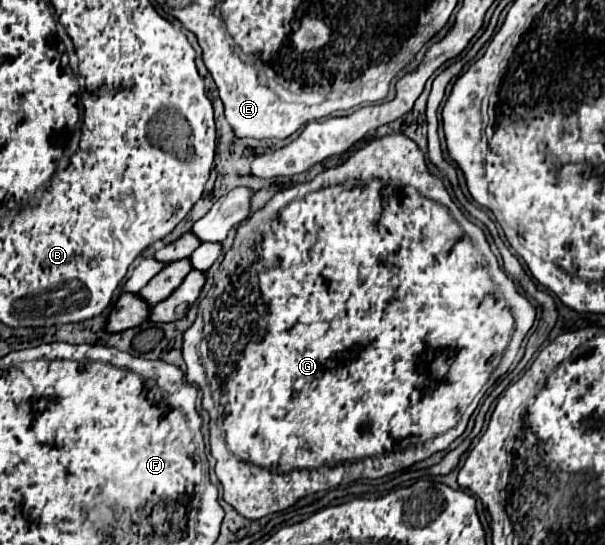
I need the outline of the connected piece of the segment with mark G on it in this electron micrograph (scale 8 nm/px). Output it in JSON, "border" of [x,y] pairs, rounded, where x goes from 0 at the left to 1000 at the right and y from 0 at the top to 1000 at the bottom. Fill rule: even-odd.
{"border":[[[655,244],[655,248],[638,248],[638,251],[605,262],[572,299],[565,299],[552,310],[532,314],[512,336],[496,336],[479,347],[460,350],[430,383],[430,398],[410,398],[407,406],[400,406],[393,413],[387,446],[370,464],[367,497],[360,490],[360,497],[354,505],[354,523],[350,523],[347,545],[344,545],[344,563],[337,571],[337,589],[331,582],[324,582],[317,600],[307,604],[301,615],[301,655],[311,673],[311,684],[307,684],[311,699],[331,714],[344,714],[344,706],[347,706],[357,747],[362,747],[359,780],[364,782],[367,776],[370,802],[360,783],[350,783],[345,776],[347,831],[357,842],[357,875],[364,879],[364,886],[370,894],[370,919],[377,927],[383,927],[400,949],[433,952],[446,941],[460,941],[460,938],[469,938],[469,934],[489,927],[496,916],[509,912],[516,905],[545,901],[565,886],[582,886],[592,879],[625,879],[625,875],[645,872],[658,861],[681,857],[684,850],[701,846],[724,828],[734,828],[750,806],[757,806],[767,794],[779,761],[803,717],[825,692],[841,683],[843,670],[853,662],[853,651],[860,644],[860,633],[863,633],[869,611],[876,607],[876,600],[886,585],[886,567],[866,541],[860,541],[853,534],[851,516],[833,494],[833,479],[830,479],[831,490],[828,490],[820,464],[810,461],[812,450],[810,446],[807,450],[802,426],[795,418],[803,413],[793,402],[787,402],[783,394],[777,394],[770,387],[770,380],[764,380],[759,369],[747,367],[749,363],[740,358],[731,328],[724,328],[721,321],[714,321],[707,314],[704,288],[691,273],[691,266],[681,255]],[[417,494],[420,494],[420,505],[426,516],[426,534],[433,545],[417,545]]]}

